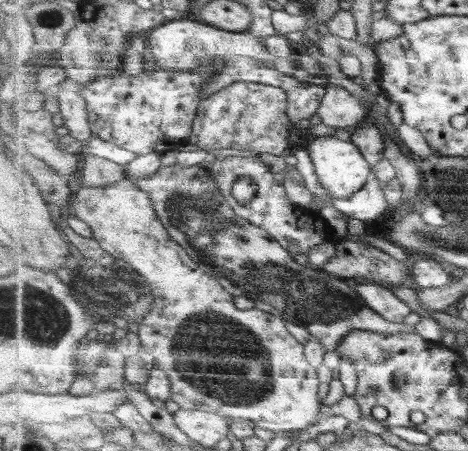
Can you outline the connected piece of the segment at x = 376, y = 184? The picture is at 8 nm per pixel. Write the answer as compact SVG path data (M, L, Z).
M374 175L359 193L346 197L346 199L332 198L330 203L338 207L340 211L364 222L378 219L390 207L384 186L382 186L380 178L376 178Z

